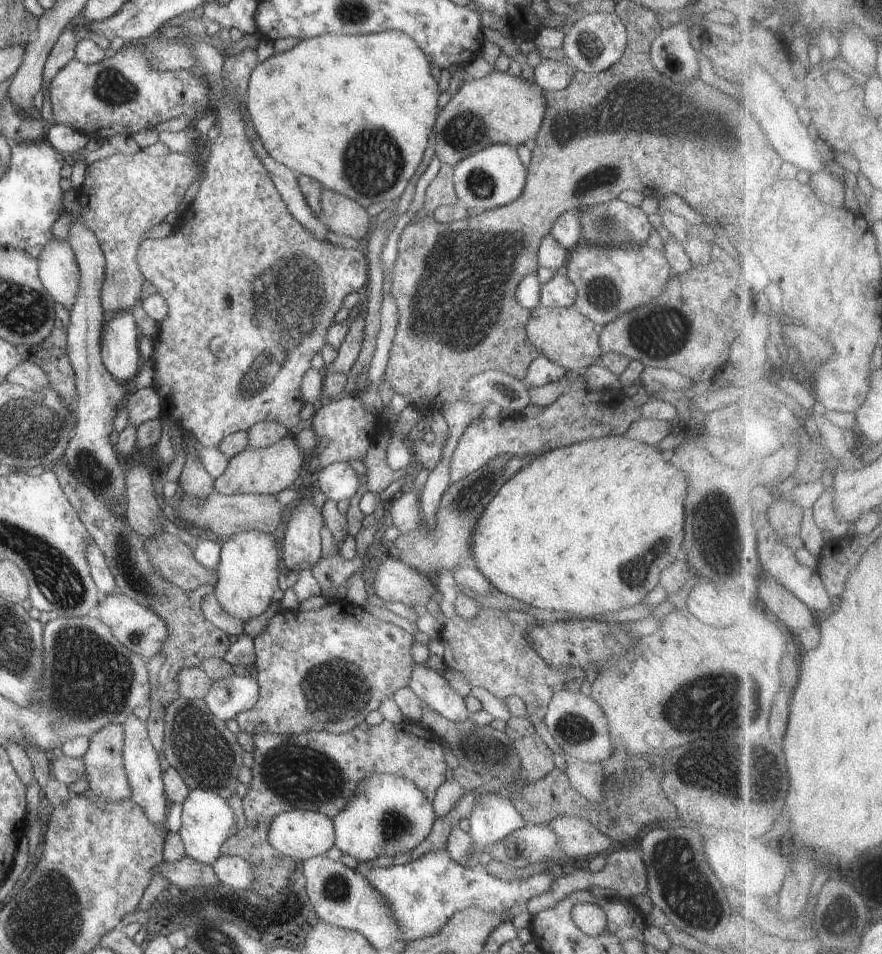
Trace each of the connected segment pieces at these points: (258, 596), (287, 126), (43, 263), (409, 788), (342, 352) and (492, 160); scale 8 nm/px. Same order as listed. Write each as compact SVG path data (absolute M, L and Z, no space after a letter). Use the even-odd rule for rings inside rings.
M240 531L221 541L220 558L215 570L218 582L213 592L222 610L235 619L245 622L266 612L266 608L279 597L278 576L280 558L271 533Z
M394 29L365 35L331 35L326 33L317 37L305 38L286 52L274 53L271 56L264 54L262 60L250 73L245 106L253 129L259 136L266 152L276 162L287 166L298 175L311 176L314 180L318 180L324 188L343 194L366 208L374 203L388 204L395 198L400 199L402 196L410 178L414 176L414 172L422 163L428 138L433 132L440 110L440 106L438 106L440 93L436 69L433 68L429 58L411 36Z
M50 241L36 259L39 277L52 300L70 312L79 291L80 271L73 248L66 241Z
M374 773L373 776L366 777L348 800L348 804L333 818L335 846L360 863L379 856L393 857L401 852L412 852L430 834L430 829L438 818L433 803L424 796L414 781L386 773Z
M360 313L360 316L354 318L352 323L348 325L348 328L347 335L340 339L340 345L337 350L338 356L330 365L325 366L323 370L325 374L347 374L352 366L354 366L365 337L365 314Z
M504 143L485 146L464 157L453 167L453 171L453 183L460 204L473 208L476 214L504 206L518 198L527 179L527 168L524 167L516 149Z

